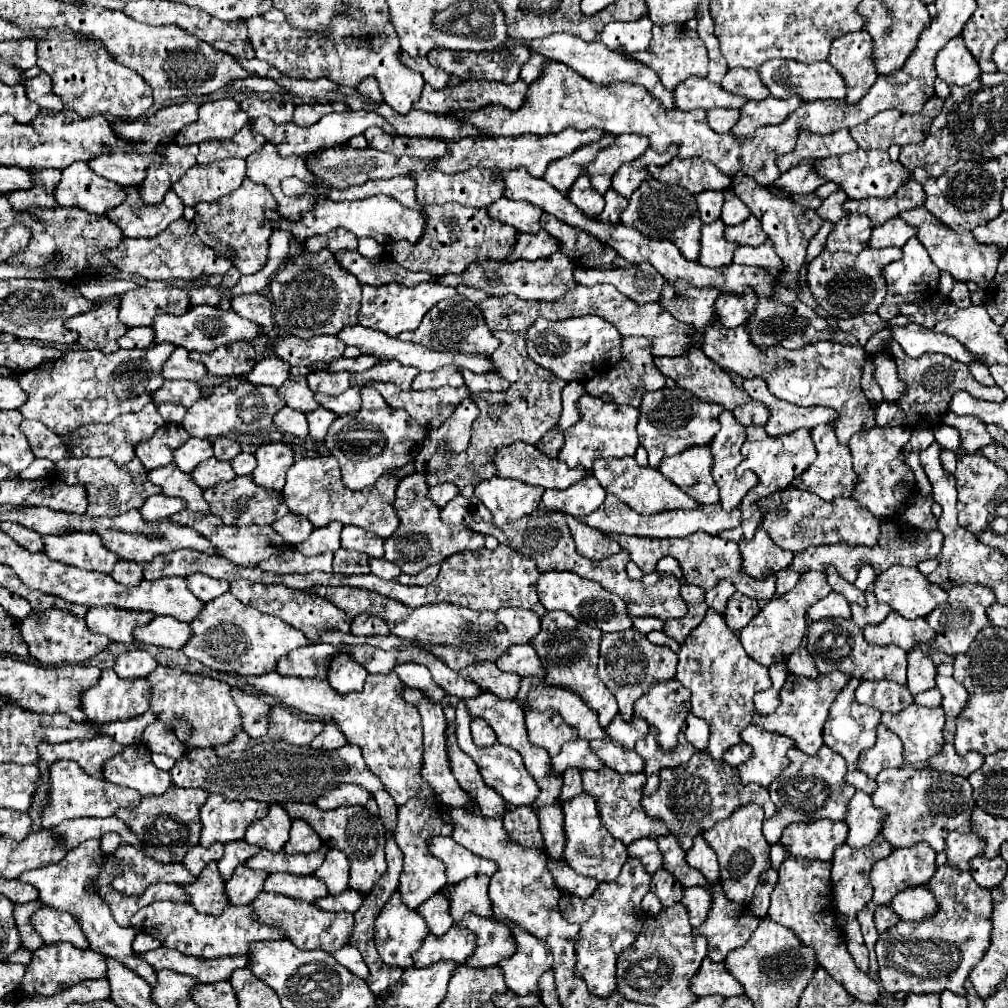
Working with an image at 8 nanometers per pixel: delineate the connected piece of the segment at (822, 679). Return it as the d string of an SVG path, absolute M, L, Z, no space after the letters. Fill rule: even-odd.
M839 671L819 675L817 679L789 675L789 679L785 681L785 685L781 689L779 709L771 715L765 715L765 717L755 715L753 723L761 725L763 729L767 729L771 733L791 737L803 753L815 755L817 749L823 745L823 723L829 715L829 707L835 701L835 697L841 693L841 689L847 685L847 681L849 681L849 677L845 673L839 673Z

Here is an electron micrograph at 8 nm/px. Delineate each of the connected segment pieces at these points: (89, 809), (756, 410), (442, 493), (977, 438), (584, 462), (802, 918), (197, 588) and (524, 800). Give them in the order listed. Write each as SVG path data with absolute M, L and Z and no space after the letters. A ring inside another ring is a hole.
M57 761L49 767L49 773L51 773L51 793L49 793L49 805L45 807L43 813L45 829L53 829L61 821L75 817L111 817L121 807L135 809L135 805L139 805L139 801L143 799L141 793L135 793L135 789L89 777L73 761Z
M755 399L749 401L749 405L741 405L733 411L733 417L743 425L743 427L749 427L749 425L765 425L767 417L769 417L769 411Z
M439 483L439 485L429 487L427 497L429 497L437 507L443 509L443 507L445 507L457 493L459 493L457 485L453 485L453 483Z
M945 413L943 415L943 423L959 429L963 445L961 445L961 453L975 453L979 451L983 445L991 443L991 437L985 429L985 423L975 419L975 417L959 417L955 413Z
M583 395L577 401L579 409L579 421L571 425L565 431L565 445L559 451L559 459L565 461L569 467L585 467L591 469L595 459L607 459L607 457L633 457L637 447L639 447L639 437L637 437L637 419L639 419L639 409L631 405L615 405L615 403L603 403L599 397Z
M787 857L779 867L779 881L771 895L769 917L795 931L801 943L817 951L819 967L823 967L837 983L841 983L855 999L865 1003L879 1003L879 985L863 971L857 969L851 953L847 951L845 937L837 923L837 911L831 907L831 863L803 861L803 857Z
M191 573L185 577L187 579L187 587L191 589L191 593L201 599L201 601L213 601L215 597L223 595L227 589L229 589L229 583L227 581L221 581L221 579L213 579L213 577L207 577L203 573Z
M463 699L457 703L455 709L455 721L457 721L457 745L479 765L479 771L483 775L483 781L495 789L509 805L519 807L519 805L533 805L533 801L539 795L539 787L535 783L535 779L529 775L529 771L525 769L523 759L519 757L519 753L511 747L505 747L501 743L495 743L491 747L477 747L473 743L473 737L469 733L469 713L467 713L467 705L463 705Z

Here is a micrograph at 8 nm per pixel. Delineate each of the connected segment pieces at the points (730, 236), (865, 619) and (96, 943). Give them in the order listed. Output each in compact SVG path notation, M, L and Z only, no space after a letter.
M753 215L747 217L741 225L735 225L735 227L727 225L725 237L727 237L727 241L733 241L733 243L739 243L739 245L751 245L751 247L757 247L767 239L759 221Z
M865 593L865 597L867 597L867 605L865 605L865 607L861 607L861 605L857 605L857 603L851 603L853 621L855 621L855 625L859 625L859 627L877 625L877 623L883 621L883 619L889 615L889 611L891 611L891 607L887 607L887 605L881 603L881 601L877 601L875 593Z
M85 841L83 845L67 851L67 855L59 861L59 865L49 865L47 869L26 871L20 875L19 880L39 889L39 901L45 903L47 907L55 907L55 909L69 911L71 915L75 915L79 919L79 923L85 931L85 937L91 943L93 951L103 953L103 955L123 963L127 969L131 969L139 977L143 977L149 985L155 985L155 981L157 981L155 969L151 969L151 965L147 965L147 961L135 957L135 953L131 949L131 943L135 939L135 929L133 927L119 927L115 923L115 919L111 917L111 911L109 911L107 903L95 893L95 889L85 891L85 883L95 879L97 873L101 871L103 857L105 855L99 847L99 841Z

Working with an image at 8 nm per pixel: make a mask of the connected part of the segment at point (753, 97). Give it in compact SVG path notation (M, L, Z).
M731 69L725 75L721 87L733 95L745 97L747 101L763 101L769 95L755 69Z

